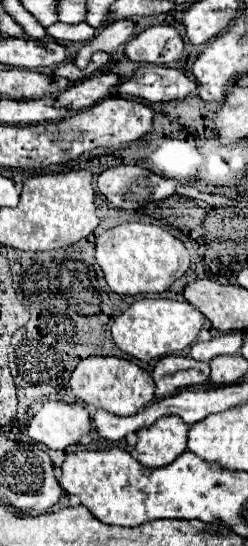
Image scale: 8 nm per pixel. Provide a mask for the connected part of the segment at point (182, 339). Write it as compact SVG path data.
M141 298L133 302L121 316L117 316L115 324L111 326L111 334L113 342L121 352L137 360L149 362L153 358L161 358L189 348L197 340L203 322L205 316L197 312L197 308L193 308L189 302L177 302L167 298Z

